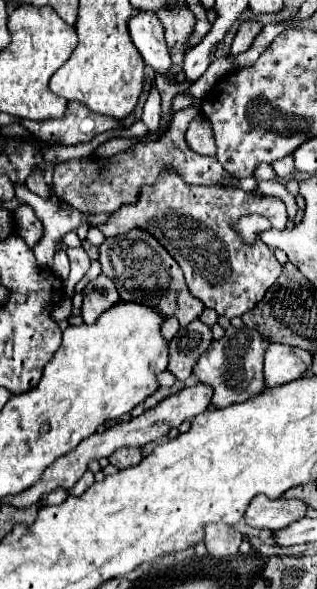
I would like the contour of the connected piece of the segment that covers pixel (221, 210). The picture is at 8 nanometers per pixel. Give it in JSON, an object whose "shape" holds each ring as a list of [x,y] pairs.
{"shape":[[[167,171],[161,173],[161,179],[157,179],[153,187],[145,187],[137,205],[121,207],[121,211],[113,213],[107,223],[97,227],[105,237],[113,237],[135,227],[153,233],[181,265],[189,291],[201,299],[205,307],[231,319],[251,311],[283,271],[281,263],[263,241],[253,247],[245,247],[241,239],[237,239],[233,223],[249,213],[265,215],[272,227],[285,229],[287,211],[279,197],[255,197],[247,191],[221,185],[187,185],[175,171]]]}

